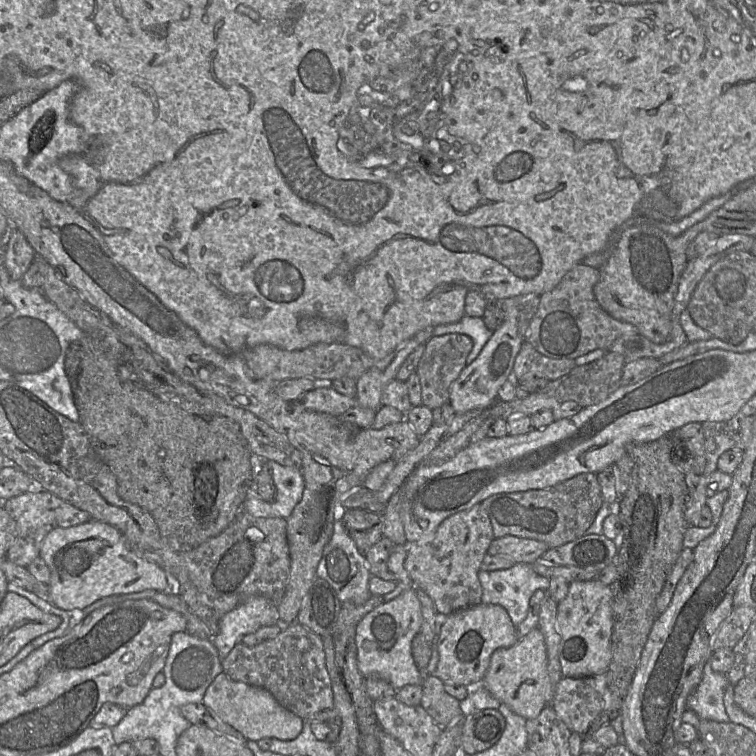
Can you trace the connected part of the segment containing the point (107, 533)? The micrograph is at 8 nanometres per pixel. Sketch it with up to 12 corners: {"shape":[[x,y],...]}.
{"shape":[[98,520],[52,529],[40,558],[66,611],[170,592],[166,571]]}

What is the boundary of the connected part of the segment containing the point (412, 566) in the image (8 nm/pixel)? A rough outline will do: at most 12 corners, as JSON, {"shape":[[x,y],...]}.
{"shape":[[481,503],[409,543],[414,586],[449,615],[482,603],[494,539]]}

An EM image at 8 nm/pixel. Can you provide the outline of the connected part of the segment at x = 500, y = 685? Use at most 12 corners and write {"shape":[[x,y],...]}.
{"shape":[[537,627],[492,653],[482,684],[533,719],[553,699]]}

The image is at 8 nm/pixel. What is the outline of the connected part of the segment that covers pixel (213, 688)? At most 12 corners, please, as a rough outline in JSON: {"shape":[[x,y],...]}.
{"shape":[[223,671],[202,702],[247,740],[293,740],[304,720]]}

